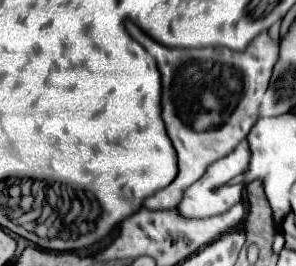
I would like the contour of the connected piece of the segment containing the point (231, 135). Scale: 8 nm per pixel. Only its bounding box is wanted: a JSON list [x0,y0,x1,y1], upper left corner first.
[126,22,278,210]

